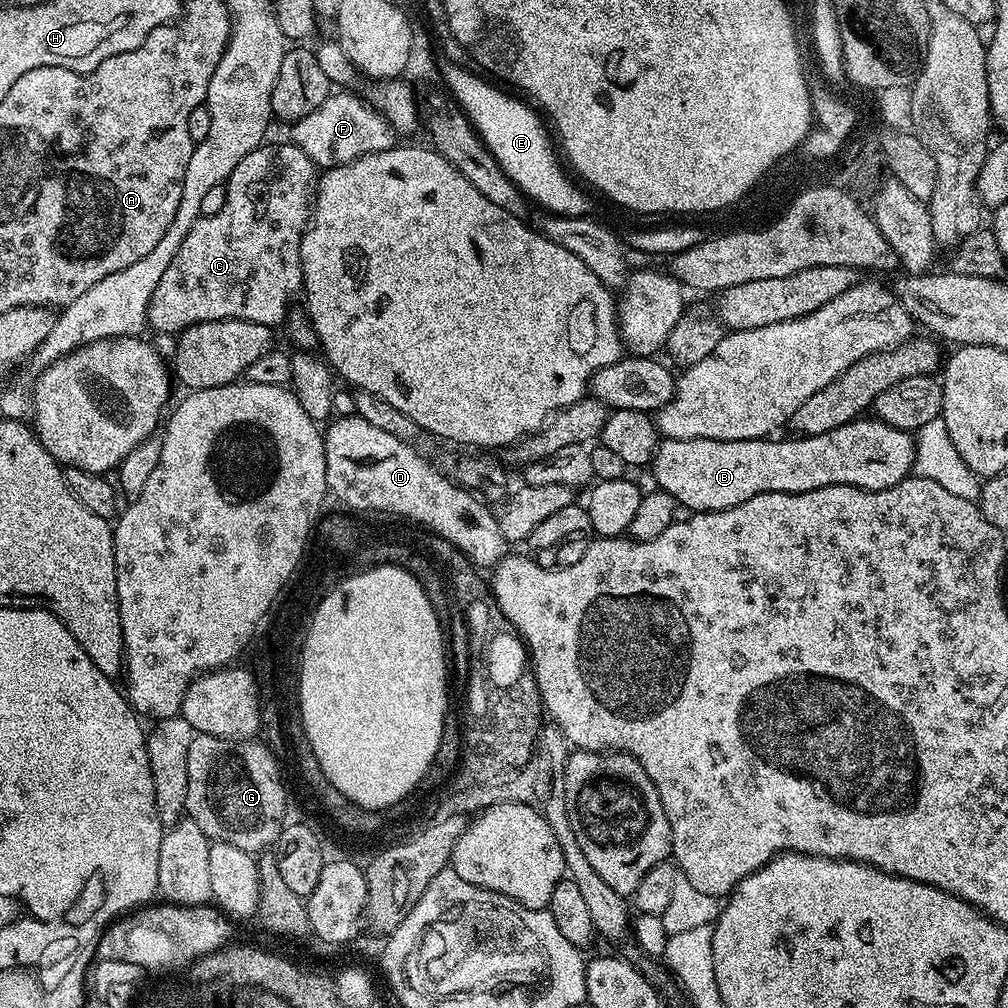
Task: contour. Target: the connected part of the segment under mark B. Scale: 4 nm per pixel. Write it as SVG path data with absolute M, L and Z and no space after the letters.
M857 418L838 426L826 434L800 436L796 440L670 440L665 439L657 447L650 461L655 487L669 492L681 509L692 512L713 512L738 506L754 494L767 492L805 492L831 484L849 484L868 490L886 489L902 482L913 471L916 463L916 442L913 433L903 432L875 418Z

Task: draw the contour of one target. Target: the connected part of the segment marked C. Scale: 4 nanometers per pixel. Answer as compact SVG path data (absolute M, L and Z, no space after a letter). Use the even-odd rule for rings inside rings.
M265 142L246 154L226 181L226 202L222 210L196 220L190 226L190 234L186 234L186 242L178 246L178 254L166 266L166 274L162 274L150 298L147 327L156 332L179 334L190 326L211 320L249 320L269 326L276 326L279 320L281 323L290 311L288 296L295 292L297 295L304 283L300 237L310 223L310 189L317 176L317 165L291 142Z

